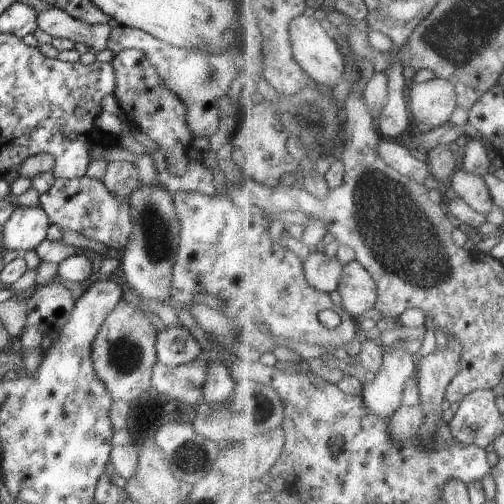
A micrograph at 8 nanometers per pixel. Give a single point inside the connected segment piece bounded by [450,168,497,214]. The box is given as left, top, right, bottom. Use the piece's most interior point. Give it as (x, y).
(470, 187)

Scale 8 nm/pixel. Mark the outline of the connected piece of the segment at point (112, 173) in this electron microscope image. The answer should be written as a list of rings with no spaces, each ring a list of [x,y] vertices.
[[[109,162],[101,182],[112,194],[128,197],[142,184],[139,170],[128,162]]]

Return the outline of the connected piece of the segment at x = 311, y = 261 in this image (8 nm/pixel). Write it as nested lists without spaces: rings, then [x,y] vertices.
[[[308,250],[308,260],[305,262],[307,278],[314,288],[318,288],[322,292],[331,294],[339,291],[344,275],[344,264],[339,258],[332,258],[326,252],[318,252],[316,250]]]

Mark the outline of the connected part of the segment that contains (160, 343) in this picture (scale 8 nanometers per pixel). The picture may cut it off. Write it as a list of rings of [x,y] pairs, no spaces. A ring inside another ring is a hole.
[[[157,323],[156,353],[160,364],[176,368],[201,357],[201,346],[183,326],[165,327]]]

